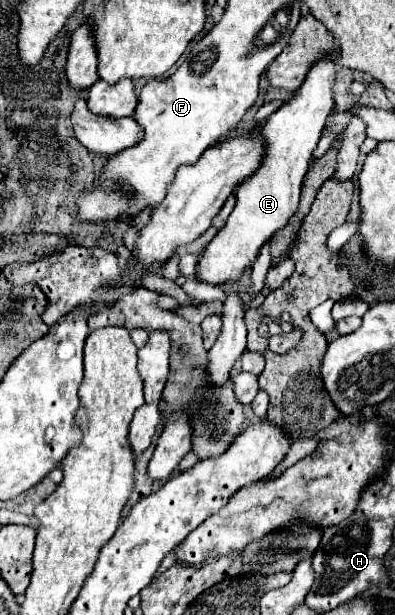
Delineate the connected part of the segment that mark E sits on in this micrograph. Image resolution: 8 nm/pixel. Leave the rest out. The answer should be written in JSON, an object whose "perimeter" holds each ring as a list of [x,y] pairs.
{"perimeter":[[[321,56],[317,58],[301,88],[291,100],[287,100],[279,110],[275,110],[265,124],[261,124],[263,138],[263,158],[261,166],[245,178],[237,188],[237,204],[227,218],[227,224],[217,232],[217,236],[207,244],[203,258],[197,266],[197,278],[205,284],[235,282],[247,266],[253,264],[259,248],[287,224],[287,218],[297,210],[301,182],[307,174],[309,160],[313,150],[319,144],[319,138],[325,130],[327,118],[335,108],[333,88],[335,88],[335,58]]]}

